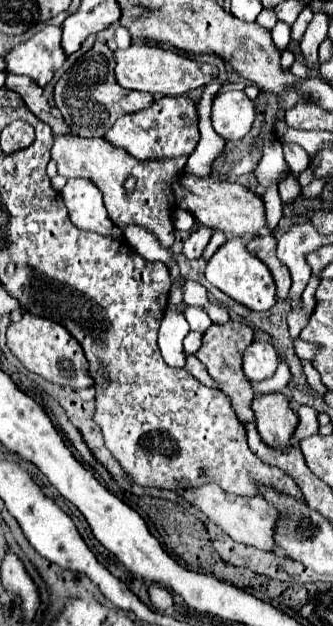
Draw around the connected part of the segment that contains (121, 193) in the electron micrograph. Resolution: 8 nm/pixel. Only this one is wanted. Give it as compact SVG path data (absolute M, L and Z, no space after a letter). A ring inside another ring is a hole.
M55 137L53 143L53 159L57 161L57 173L65 177L83 177L91 179L99 191L103 193L107 213L113 223L127 225L127 223L137 223L143 225L147 231L151 231L163 247L173 245L173 191L171 183L181 175L187 157L177 157L177 159L153 159L153 161L137 161L129 153L117 147L109 147L105 139L83 139L83 137ZM127 177L141 179L141 183L135 185L133 193L127 193L123 189L123 183Z

